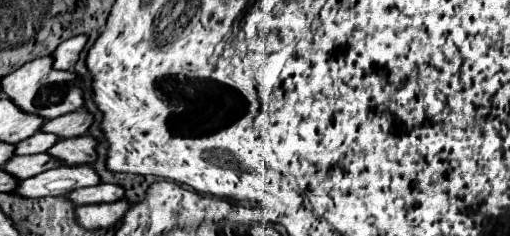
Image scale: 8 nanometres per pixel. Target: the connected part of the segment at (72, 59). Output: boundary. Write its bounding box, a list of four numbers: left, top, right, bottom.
[52,35,86,71]

